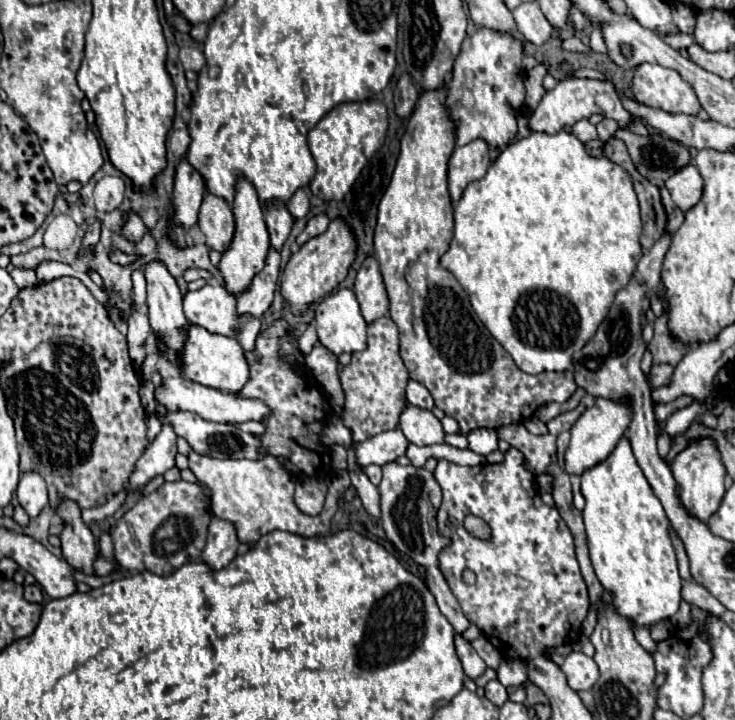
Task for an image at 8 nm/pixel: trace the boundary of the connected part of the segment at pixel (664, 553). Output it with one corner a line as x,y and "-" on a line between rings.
625,436
605,460
581,474
581,494
585,498
583,520
589,558
599,582
613,594
617,612
645,628
675,614
681,602
681,578
669,536
669,520
637,466

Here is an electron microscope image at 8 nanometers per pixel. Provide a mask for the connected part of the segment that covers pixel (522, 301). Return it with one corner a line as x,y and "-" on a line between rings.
561,130
557,134
545,134
545,132
533,132
527,138
517,138
513,140
499,156
497,160
489,166
487,174
471,182
459,202
455,202
455,236
449,244
449,250
441,256
439,266
449,270
461,288
467,292
469,302
473,310
477,312
479,320
487,326
487,330
499,340
499,344
513,356
515,364
527,372
527,374
539,374
543,370
571,370
571,356
587,340
595,334
595,328
599,326
599,320
607,316
607,308
611,306
611,300
615,298
615,292
627,284
631,278
631,272
635,272
635,266
641,258
641,244
639,244
639,234
641,234
641,216
639,216
639,202
637,194
633,190
633,180
623,168
617,164
611,164
611,160
595,158
589,156
583,142
579,142
573,134

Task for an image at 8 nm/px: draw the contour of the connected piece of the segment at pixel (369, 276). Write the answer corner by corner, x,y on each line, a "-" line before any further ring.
367,256
357,272
355,278
355,296
359,300
363,318
367,322
373,322
389,312
389,298
385,292
385,284
379,272
379,264
373,256

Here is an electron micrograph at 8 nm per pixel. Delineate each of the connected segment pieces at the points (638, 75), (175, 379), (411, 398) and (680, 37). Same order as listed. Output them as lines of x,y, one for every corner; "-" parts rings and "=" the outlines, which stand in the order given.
639,64
633,74
633,96
637,102
669,114
697,116
699,100
675,70
659,64
=
163,356
159,357
156,369
161,375
161,384
155,386
155,402
163,404
169,412
185,410
201,416
209,422
247,422
247,420
261,420
269,416
269,408
261,400
245,400
229,392
221,392
215,388
207,388
201,384
195,384
191,380
185,380
179,370
168,362
=
409,380
409,384
407,384
407,402
415,404
419,408
427,408
427,410
433,408
433,398
431,398
429,390
417,380
=
678,32
677,34
667,34
663,36
663,40
673,46
675,50
681,50
681,48
687,48
687,40
693,40
693,35
683,34
683,32

